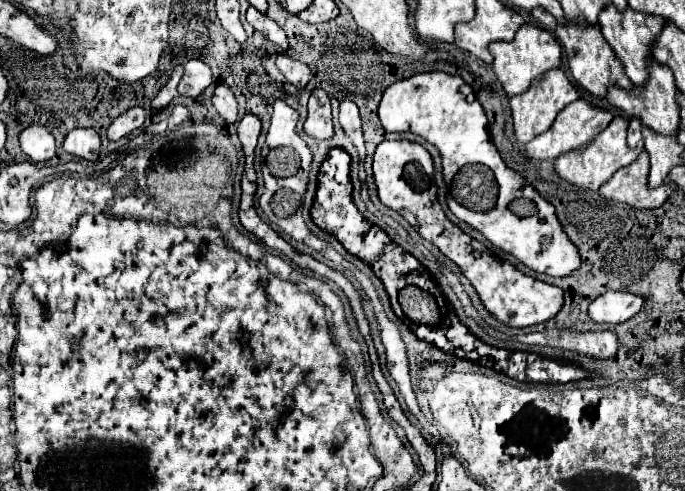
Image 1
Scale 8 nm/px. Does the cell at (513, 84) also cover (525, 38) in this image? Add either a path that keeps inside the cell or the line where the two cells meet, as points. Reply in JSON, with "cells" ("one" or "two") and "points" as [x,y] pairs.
{"cells":"one","points":[[532,45]]}

